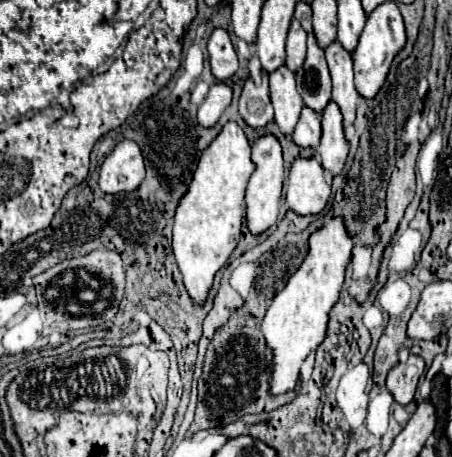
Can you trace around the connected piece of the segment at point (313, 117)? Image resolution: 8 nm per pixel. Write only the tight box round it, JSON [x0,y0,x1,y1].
[292,106,322,148]

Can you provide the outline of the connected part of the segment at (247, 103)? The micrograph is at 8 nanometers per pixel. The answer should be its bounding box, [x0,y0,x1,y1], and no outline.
[238,70,274,128]

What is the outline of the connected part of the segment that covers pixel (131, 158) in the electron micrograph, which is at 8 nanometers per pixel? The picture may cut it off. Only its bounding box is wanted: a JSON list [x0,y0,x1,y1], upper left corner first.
[100,140,144,194]

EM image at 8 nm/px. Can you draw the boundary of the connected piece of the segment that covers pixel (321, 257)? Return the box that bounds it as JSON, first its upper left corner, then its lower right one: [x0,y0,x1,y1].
[262,216,354,394]

